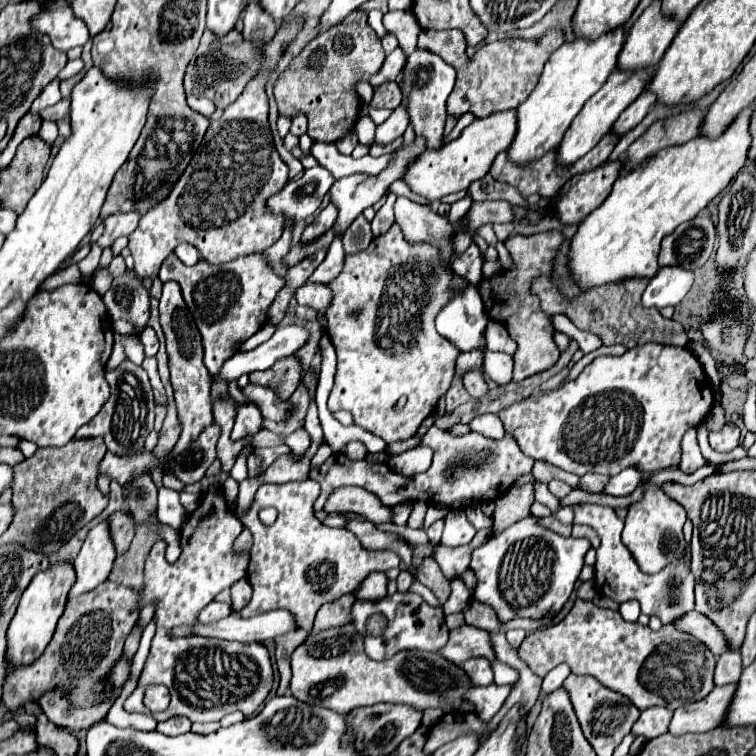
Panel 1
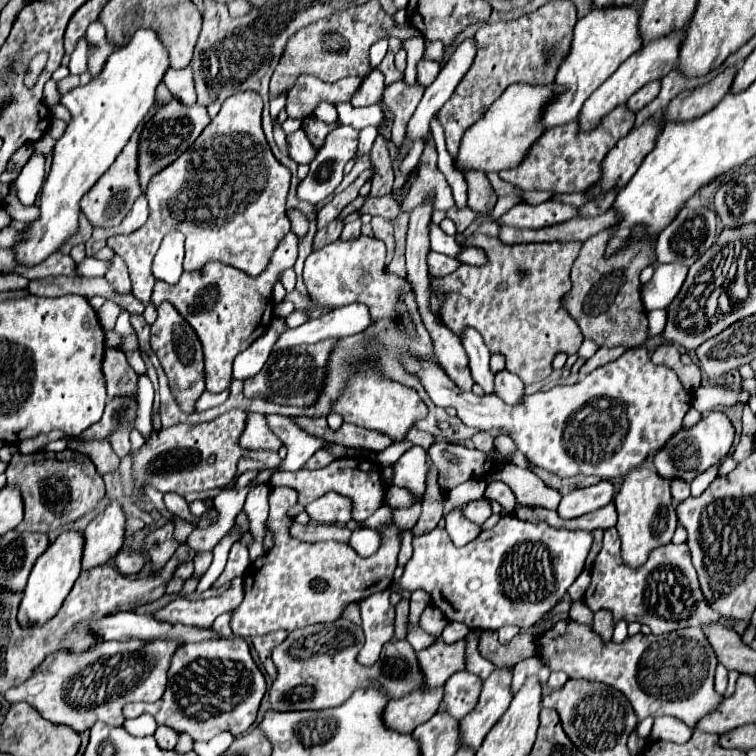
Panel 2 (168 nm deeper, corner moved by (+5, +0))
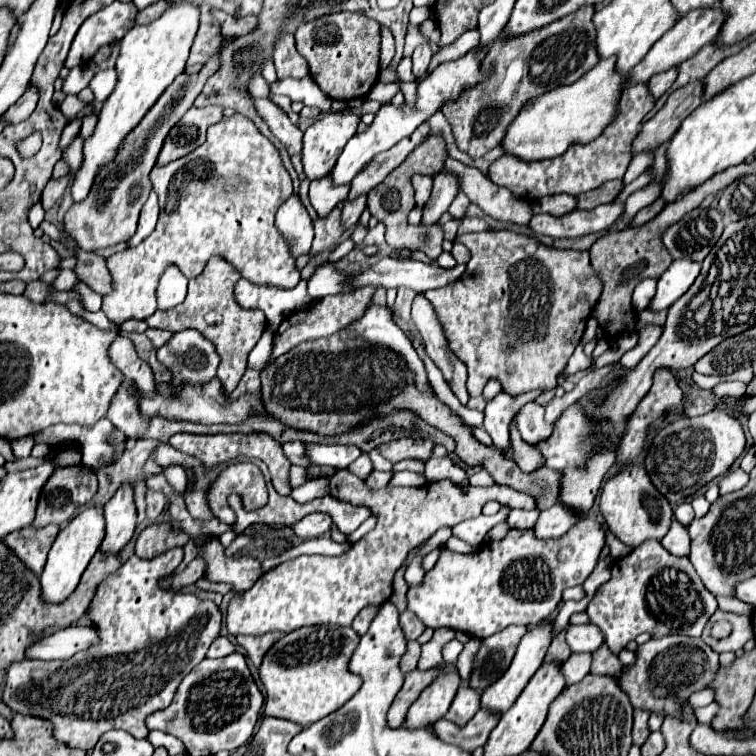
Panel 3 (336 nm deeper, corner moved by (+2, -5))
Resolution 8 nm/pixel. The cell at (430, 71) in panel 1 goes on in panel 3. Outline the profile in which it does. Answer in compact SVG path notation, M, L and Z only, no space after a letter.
M423 43L423 45L419 45L419 47L415 49L415 53L413 53L413 75L415 75L417 79L427 73L431 55L433 55L433 53L431 53L429 43Z

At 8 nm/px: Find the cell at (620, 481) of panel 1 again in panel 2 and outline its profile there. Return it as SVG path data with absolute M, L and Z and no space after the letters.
M598 482L590 488L578 488L566 496L562 496L558 506L558 516L564 520L578 518L582 514L594 512L606 504L610 504L610 498L614 498L614 486L610 482Z

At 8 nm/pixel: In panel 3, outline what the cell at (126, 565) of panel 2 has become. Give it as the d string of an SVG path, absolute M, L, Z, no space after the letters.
M175 547L175 549L169 549L153 559L141 559L137 555L131 555L115 573L111 573L103 583L101 587L97 589L97 595L93 599L93 607L89 607L89 613L91 613L91 619L99 631L99 637L101 637L101 643L97 647L89 647L77 655L73 655L71 659L65 659L65 661L39 661L39 659L33 659L33 661L21 661L21 663L13 663L9 667L9 673L7 673L7 683L5 683L5 689L3 689L3 701L5 705L11 707L11 711L15 713L23 713L23 715L35 715L35 717L43 717L43 719L49 719L53 723L53 729L55 729L55 739L69 745L69 747L77 747L77 749L93 749L97 739L105 733L105 731L111 731L111 729L123 729L123 731L129 731L133 737L137 739L143 739L147 737L147 727L145 727L145 717L153 711L159 711L163 707L167 707L175 695L175 689L179 687L181 679L207 655L207 649L209 645L213 643L213 639L219 637L219 631L221 631L221 609L213 603L213 601L201 601L197 599L195 595L183 595L183 593L173 593L173 591L163 591L157 581L163 577L163 575L169 575L177 569L177 565L181 563L183 559L183 549L181 547Z

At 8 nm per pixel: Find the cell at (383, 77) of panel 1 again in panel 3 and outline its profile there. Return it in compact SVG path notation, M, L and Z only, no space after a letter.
M329 113L321 115L313 125L305 129L303 135L303 167L307 179L325 177L337 157L341 155L345 143L357 133L361 115L349 113Z

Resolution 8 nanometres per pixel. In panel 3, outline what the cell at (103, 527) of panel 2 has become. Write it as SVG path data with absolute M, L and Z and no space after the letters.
M123 483L119 491L103 507L105 517L105 537L99 547L103 555L117 555L133 537L137 511L133 503L133 489L129 483Z

